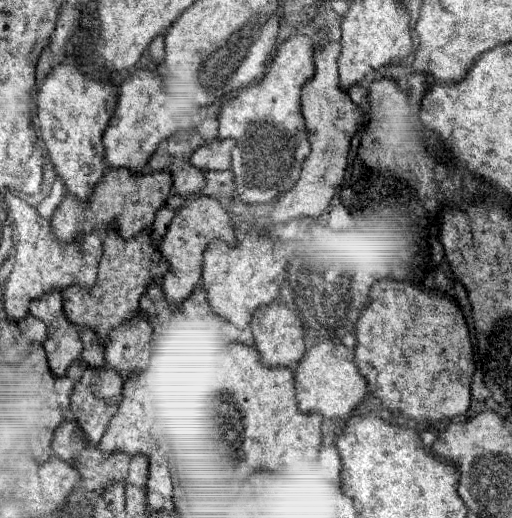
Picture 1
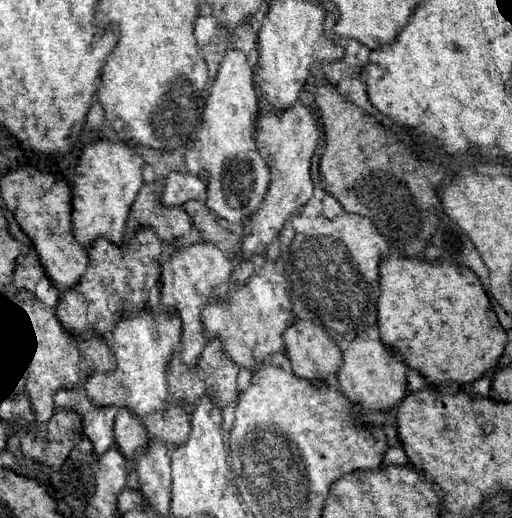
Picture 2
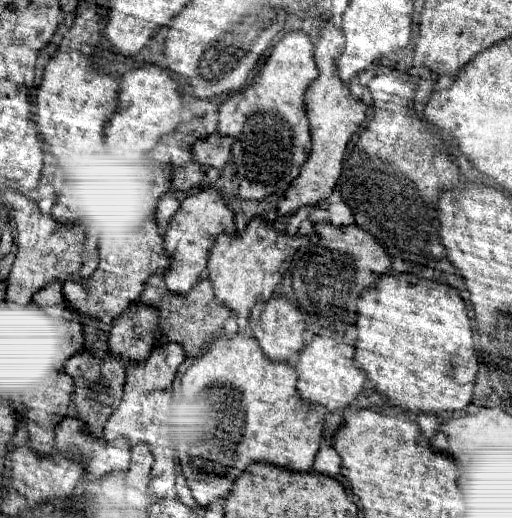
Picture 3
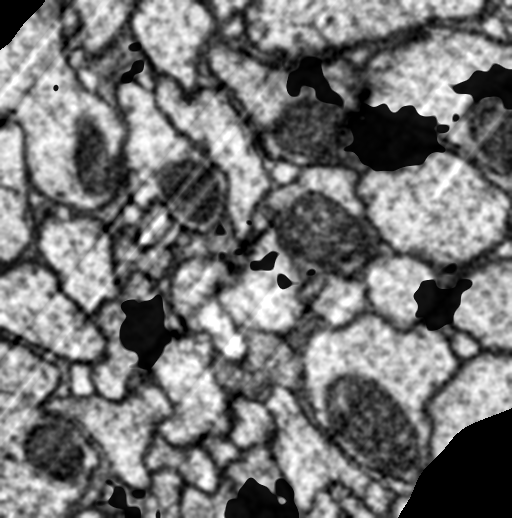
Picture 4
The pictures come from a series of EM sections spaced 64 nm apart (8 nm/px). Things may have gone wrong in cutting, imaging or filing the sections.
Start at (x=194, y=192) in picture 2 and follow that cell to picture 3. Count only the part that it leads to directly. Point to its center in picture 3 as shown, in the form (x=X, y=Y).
(x=214, y=150)

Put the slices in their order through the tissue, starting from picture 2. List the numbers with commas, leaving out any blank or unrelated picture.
2, 4, 1, 3

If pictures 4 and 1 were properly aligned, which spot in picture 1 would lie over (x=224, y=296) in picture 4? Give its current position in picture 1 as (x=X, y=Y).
(x=207, y=259)

